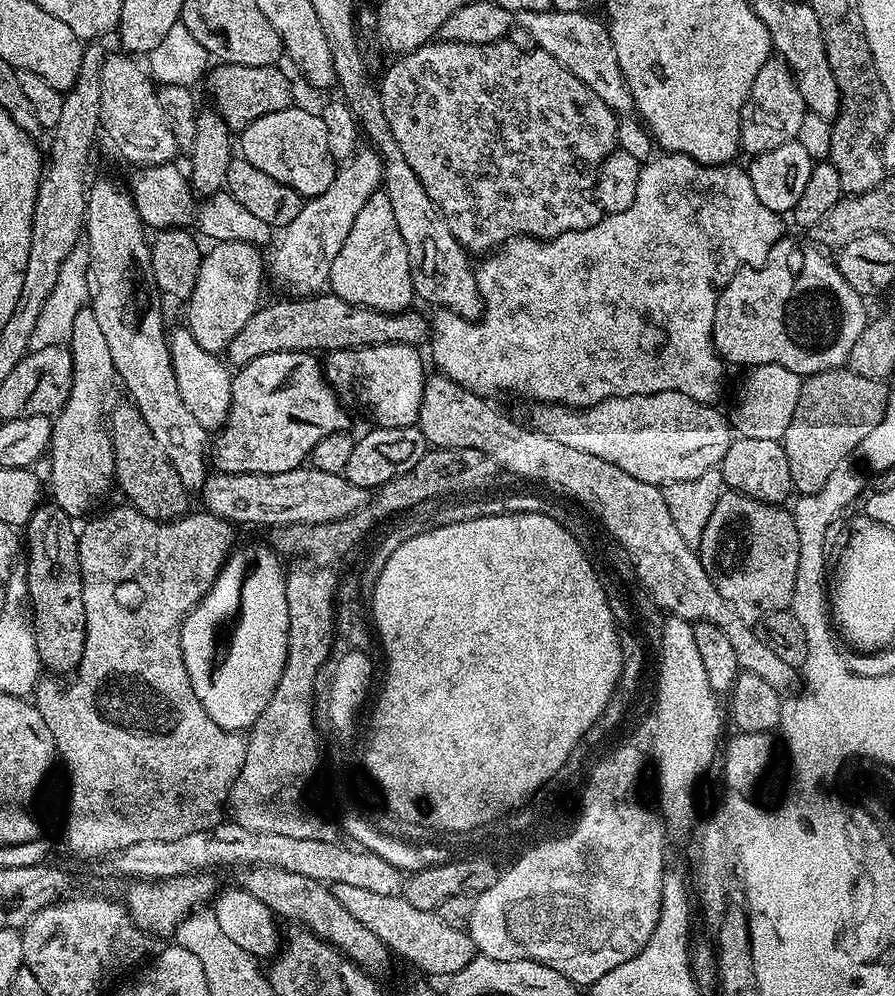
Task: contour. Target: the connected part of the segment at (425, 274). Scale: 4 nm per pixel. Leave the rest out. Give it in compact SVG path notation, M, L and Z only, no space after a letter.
M399 150L393 156L384 156L383 191L390 198L390 206L394 210L394 222L398 222L398 234L402 234L402 242L408 255L408 269L412 279L412 290L428 304L440 304L441 309L472 320L482 312L480 292L477 290L473 269L468 266L469 255L456 240L456 235L446 226L444 217L436 208L436 203L429 198L422 182L410 170Z

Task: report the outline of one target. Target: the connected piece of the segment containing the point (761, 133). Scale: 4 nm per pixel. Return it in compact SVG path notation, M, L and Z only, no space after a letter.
M769 58L754 78L752 92L740 111L741 149L748 154L759 154L795 141L804 115L804 99L787 63L780 58Z

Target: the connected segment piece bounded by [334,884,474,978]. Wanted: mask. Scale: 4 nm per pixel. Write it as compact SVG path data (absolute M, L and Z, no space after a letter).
M340 884L335 885L334 891L338 902L342 902L362 926L378 934L389 952L402 956L432 976L447 978L465 968L474 958L474 945L467 931L451 929L435 911L418 910L403 895L374 894L361 887Z

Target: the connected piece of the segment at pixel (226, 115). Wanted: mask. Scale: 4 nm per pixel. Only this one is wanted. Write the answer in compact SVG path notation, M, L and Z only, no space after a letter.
M227 62L219 65L212 72L212 92L216 95L215 111L219 112L224 124L233 133L243 133L249 124L253 124L258 118L266 114L281 112L287 108L293 107L292 84L288 81L288 76L284 72L279 72L279 67L267 64L266 66L246 66L245 64L230 64Z

